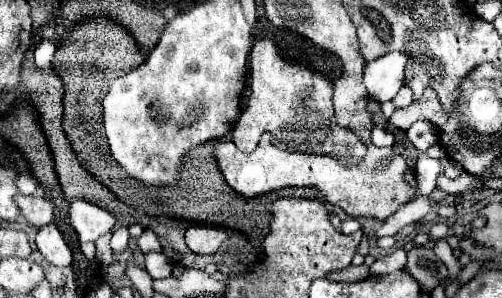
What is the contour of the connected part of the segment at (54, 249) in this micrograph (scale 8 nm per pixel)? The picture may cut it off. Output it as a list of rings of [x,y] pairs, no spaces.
[[[45,224],[35,236],[35,244],[37,244],[37,250],[43,254],[43,258],[53,266],[63,268],[63,266],[69,266],[73,260],[73,254],[55,224]]]

